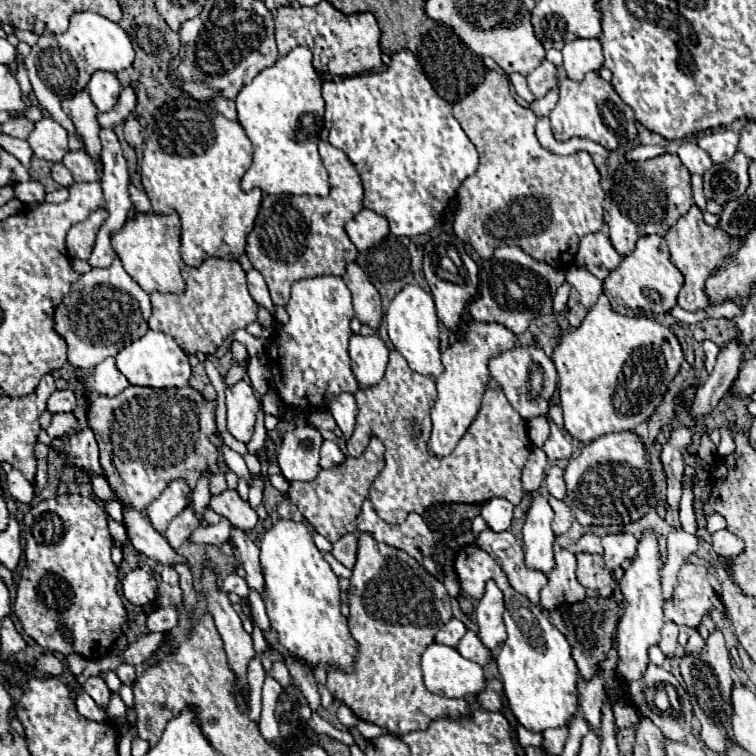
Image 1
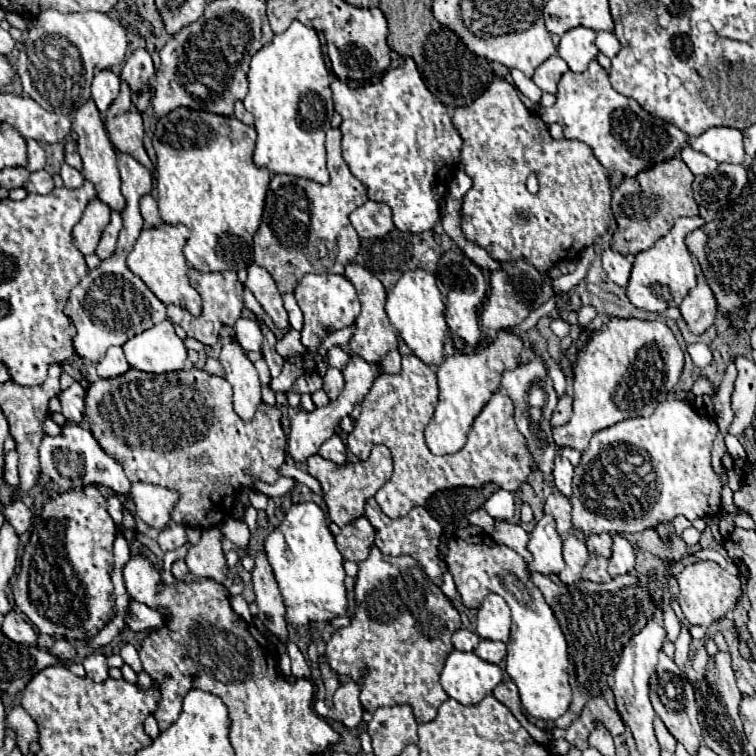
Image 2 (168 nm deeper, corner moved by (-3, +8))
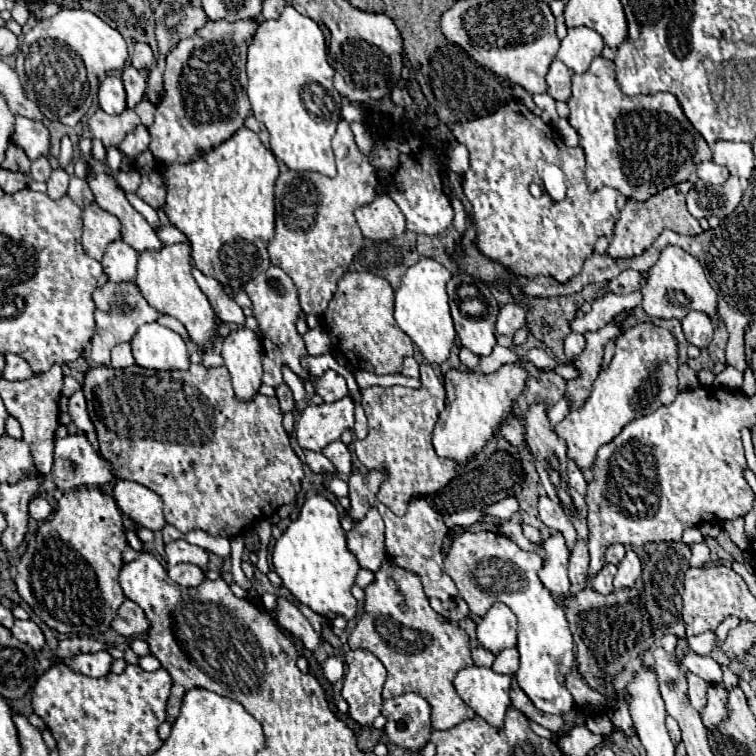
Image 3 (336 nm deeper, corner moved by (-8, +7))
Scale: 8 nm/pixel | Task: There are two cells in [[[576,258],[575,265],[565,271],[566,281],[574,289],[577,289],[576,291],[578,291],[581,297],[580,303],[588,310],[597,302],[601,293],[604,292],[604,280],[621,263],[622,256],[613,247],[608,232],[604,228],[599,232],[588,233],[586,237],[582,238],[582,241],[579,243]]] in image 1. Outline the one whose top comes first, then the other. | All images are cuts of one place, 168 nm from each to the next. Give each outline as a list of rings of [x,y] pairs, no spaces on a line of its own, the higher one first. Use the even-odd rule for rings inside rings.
[[[604,228],[582,238],[576,258],[576,266],[588,269],[592,276],[600,280],[606,280],[610,272],[621,263],[622,256],[613,247]]]
[[[576,265],[568,268],[565,272],[567,283],[577,289],[576,291],[581,297],[580,303],[588,310],[604,292],[604,280],[592,276],[588,269],[583,269]]]

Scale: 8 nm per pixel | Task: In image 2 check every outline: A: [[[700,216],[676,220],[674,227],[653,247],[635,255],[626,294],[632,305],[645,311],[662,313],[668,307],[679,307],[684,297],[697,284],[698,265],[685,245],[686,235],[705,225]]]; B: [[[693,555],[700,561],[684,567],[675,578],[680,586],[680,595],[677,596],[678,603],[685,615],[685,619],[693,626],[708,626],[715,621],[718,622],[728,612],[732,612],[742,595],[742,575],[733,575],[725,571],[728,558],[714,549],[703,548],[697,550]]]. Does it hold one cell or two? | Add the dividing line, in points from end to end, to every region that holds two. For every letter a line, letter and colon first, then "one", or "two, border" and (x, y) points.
A: one
B: two, border (701, 560), (713, 560), (724, 569)

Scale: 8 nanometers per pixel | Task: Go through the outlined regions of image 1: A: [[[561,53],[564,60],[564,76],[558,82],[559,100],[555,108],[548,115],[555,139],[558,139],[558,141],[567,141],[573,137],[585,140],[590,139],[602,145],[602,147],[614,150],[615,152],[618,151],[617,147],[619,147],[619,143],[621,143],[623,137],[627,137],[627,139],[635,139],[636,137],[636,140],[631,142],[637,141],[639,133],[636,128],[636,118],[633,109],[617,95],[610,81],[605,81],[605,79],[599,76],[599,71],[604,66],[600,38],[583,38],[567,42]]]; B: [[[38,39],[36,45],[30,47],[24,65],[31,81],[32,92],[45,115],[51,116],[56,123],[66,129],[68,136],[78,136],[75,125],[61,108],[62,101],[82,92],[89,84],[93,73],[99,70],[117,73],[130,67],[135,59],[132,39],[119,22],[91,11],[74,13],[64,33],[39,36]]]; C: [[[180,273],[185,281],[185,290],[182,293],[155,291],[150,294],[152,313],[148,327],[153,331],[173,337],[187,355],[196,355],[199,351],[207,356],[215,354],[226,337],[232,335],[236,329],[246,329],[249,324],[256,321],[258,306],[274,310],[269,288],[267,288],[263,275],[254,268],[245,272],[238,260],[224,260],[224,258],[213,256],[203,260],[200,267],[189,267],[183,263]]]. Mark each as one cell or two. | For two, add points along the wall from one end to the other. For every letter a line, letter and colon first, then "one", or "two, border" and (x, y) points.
A: two, border (598, 72), (595, 70), (590, 71), (581, 80), (577, 81), (563, 76)
B: one
C: two, border (246, 272), (245, 280), (248, 292), (258, 305)

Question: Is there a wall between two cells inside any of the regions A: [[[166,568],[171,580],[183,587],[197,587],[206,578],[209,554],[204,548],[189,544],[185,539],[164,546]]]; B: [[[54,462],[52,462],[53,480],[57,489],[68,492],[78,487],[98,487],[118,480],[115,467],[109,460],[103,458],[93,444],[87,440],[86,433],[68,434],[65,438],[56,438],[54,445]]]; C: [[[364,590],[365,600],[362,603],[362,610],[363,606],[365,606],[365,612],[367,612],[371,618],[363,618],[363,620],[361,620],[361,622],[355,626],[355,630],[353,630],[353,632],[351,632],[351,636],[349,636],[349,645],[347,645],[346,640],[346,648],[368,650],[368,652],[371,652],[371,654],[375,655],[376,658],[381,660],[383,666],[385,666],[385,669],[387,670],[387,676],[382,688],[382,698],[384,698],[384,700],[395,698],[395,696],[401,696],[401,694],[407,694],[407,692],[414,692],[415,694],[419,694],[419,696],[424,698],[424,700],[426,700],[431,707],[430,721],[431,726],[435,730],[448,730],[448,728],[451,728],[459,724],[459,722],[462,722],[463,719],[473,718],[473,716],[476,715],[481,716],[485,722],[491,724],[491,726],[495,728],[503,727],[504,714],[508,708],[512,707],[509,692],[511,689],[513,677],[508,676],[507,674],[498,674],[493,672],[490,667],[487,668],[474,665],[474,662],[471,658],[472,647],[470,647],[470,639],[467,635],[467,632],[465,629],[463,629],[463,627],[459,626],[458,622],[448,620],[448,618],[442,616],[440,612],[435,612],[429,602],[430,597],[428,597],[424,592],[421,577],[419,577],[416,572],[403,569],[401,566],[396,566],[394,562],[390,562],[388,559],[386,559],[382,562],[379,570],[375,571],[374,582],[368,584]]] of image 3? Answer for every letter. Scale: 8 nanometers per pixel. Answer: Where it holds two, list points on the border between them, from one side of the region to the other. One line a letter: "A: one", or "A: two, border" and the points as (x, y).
A: two, border (168, 565), (179, 562), (193, 563), (204, 573)
B: one
C: two, border (473, 665), (461, 667), (454, 674), (452, 686), (456, 693), (476, 714)

